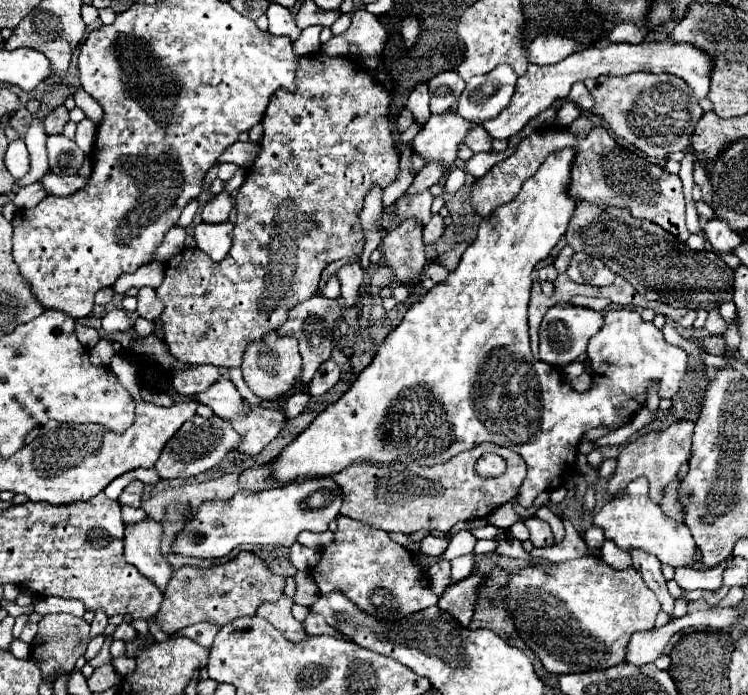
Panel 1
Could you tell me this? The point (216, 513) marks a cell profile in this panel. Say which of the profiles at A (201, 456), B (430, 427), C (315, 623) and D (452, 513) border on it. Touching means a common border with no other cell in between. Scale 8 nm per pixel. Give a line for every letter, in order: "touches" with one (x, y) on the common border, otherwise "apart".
A: apart
B: touches (320, 476)
C: apart
D: touches (340, 490)

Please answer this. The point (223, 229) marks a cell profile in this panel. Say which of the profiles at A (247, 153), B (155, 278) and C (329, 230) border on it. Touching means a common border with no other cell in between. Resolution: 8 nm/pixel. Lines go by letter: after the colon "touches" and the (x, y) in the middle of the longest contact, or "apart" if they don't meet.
A: apart
B: apart
C: touches (226, 253)

